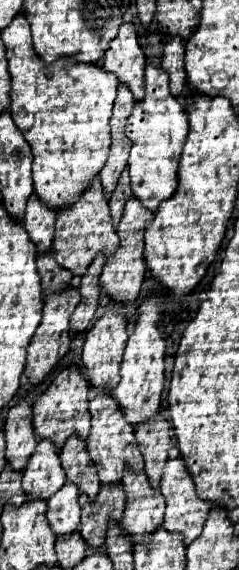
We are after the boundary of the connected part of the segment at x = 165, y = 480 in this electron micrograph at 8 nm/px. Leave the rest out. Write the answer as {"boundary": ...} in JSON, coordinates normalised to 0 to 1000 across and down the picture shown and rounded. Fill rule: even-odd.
{"boundary":[[[757,800],[699,807],[690,825],[682,825],[682,835],[674,835],[674,853],[665,853],[665,860],[674,860],[674,867],[682,867],[690,877],[699,877],[682,923],[690,923],[707,933],[757,933],[757,937],[774,940],[774,954],[791,954],[799,947],[816,947],[816,944],[841,937],[849,919],[858,919],[866,902],[874,902],[874,895],[883,895],[891,884],[866,881],[866,877],[841,877],[841,874],[824,870],[808,835],[782,828],[774,807],[766,807]]]}

